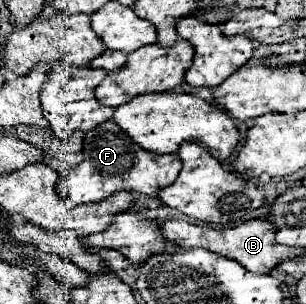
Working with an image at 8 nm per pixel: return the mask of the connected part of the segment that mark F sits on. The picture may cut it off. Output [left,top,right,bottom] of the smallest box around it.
[59,120,181,204]

